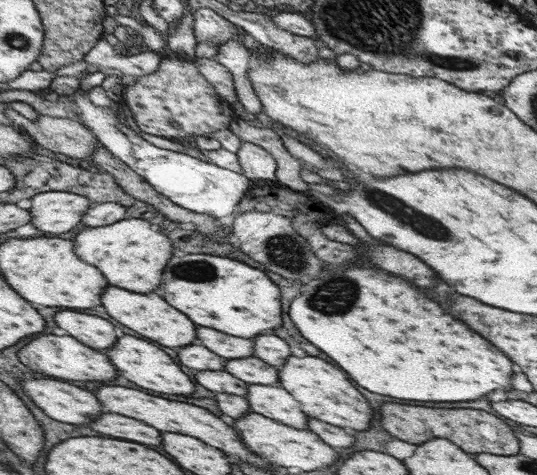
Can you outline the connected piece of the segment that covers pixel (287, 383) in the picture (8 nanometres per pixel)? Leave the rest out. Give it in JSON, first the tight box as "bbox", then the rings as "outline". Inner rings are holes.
{"bbox":[278,355,372,431],"outline":[[[290,355],[286,363],[280,365],[278,377],[280,377],[280,385],[288,393],[292,393],[296,401],[302,403],[302,411],[306,415],[320,419],[324,423],[336,425],[336,427],[350,427],[356,431],[370,427],[370,419],[372,419],[372,407],[368,407],[370,403],[364,399],[362,393],[356,391],[348,375],[342,369],[330,365],[328,361],[318,359],[318,357]]]}

